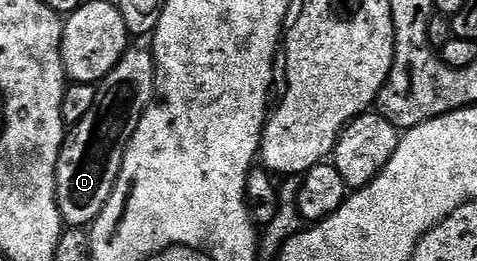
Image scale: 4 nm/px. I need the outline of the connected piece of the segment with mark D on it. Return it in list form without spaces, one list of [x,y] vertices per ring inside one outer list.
[[[135,48],[125,52],[118,66],[114,66],[107,85],[109,88],[103,89],[93,112],[86,114],[71,129],[64,152],[60,155],[56,187],[60,211],[69,225],[88,226],[99,220],[102,210],[116,193],[120,171],[124,169],[124,157],[140,131],[144,115],[157,99],[158,65],[155,55],[149,49],[147,52],[144,48]]]

